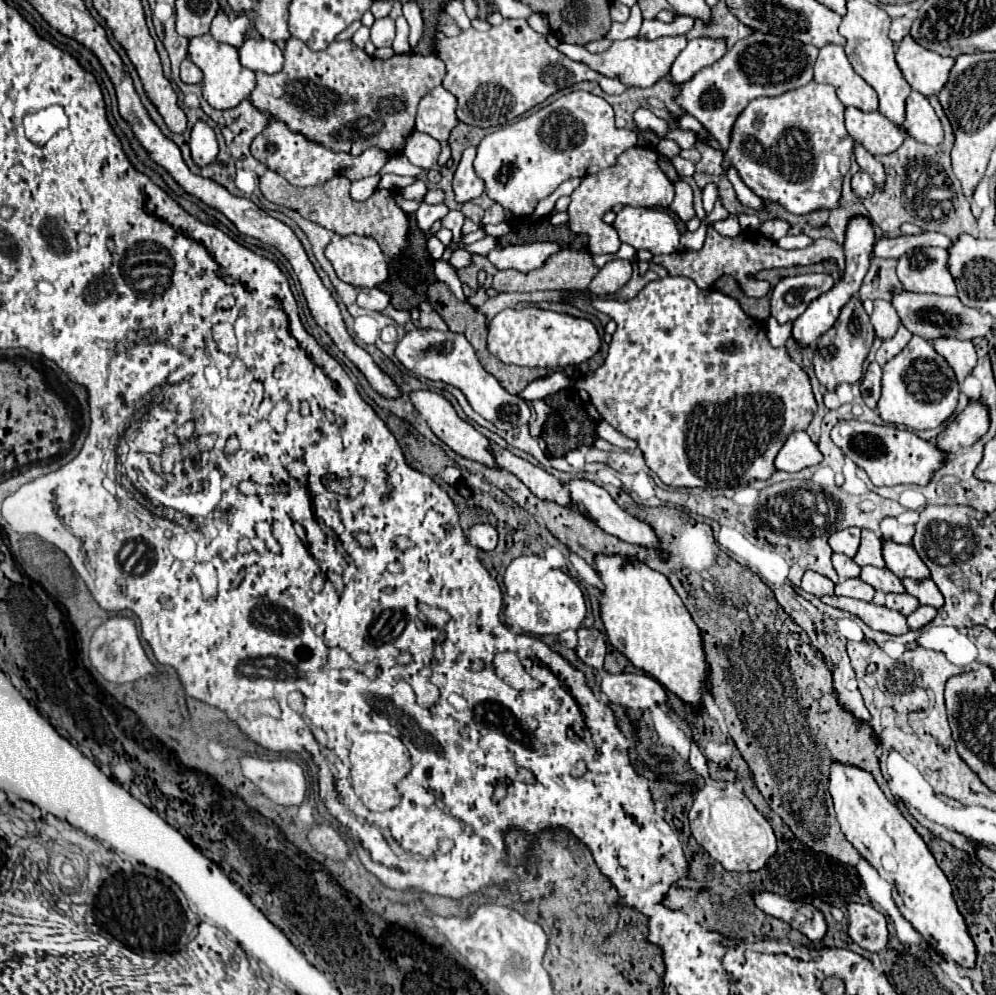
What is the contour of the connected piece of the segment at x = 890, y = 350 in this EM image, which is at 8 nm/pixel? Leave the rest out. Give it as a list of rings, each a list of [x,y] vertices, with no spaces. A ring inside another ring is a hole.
[[[899,327],[899,331],[897,331],[891,339],[885,339],[885,341],[881,343],[881,347],[877,349],[875,361],[883,367],[891,357],[895,357],[895,355],[909,343],[911,337],[913,337],[913,335],[909,335],[909,331],[905,331],[905,327]]]

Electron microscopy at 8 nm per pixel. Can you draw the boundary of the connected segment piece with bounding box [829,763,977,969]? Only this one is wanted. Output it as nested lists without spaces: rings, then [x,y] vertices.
[[[841,763],[831,765],[829,791],[835,803],[837,821],[847,841],[893,887],[893,901],[897,909],[921,935],[927,949],[937,955],[947,955],[963,969],[973,969],[977,963],[977,949],[969,929],[965,927],[963,915],[957,911],[953,887],[921,835],[901,815],[897,805],[883,795],[871,773]]]

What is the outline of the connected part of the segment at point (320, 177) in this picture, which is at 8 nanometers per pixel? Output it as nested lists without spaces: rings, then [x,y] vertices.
[[[269,121],[269,127],[265,127],[265,131],[261,131],[261,135],[257,135],[257,139],[253,139],[251,153],[257,161],[265,163],[271,171],[277,171],[281,177],[285,177],[291,185],[297,185],[297,187],[317,187],[317,185],[327,183],[329,179],[333,179],[333,175],[345,175],[351,181],[357,181],[357,179],[363,179],[369,175],[377,175],[379,169],[391,157],[389,153],[383,153],[377,147],[367,149],[359,157],[351,157],[345,153],[333,153],[317,143],[307,141],[303,135],[289,131],[279,121]]]

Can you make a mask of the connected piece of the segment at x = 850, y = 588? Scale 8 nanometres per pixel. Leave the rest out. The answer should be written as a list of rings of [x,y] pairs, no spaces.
[[[841,579],[839,583],[835,583],[835,595],[871,601],[873,593],[875,593],[875,589],[869,587],[867,583],[863,583],[861,579]]]

